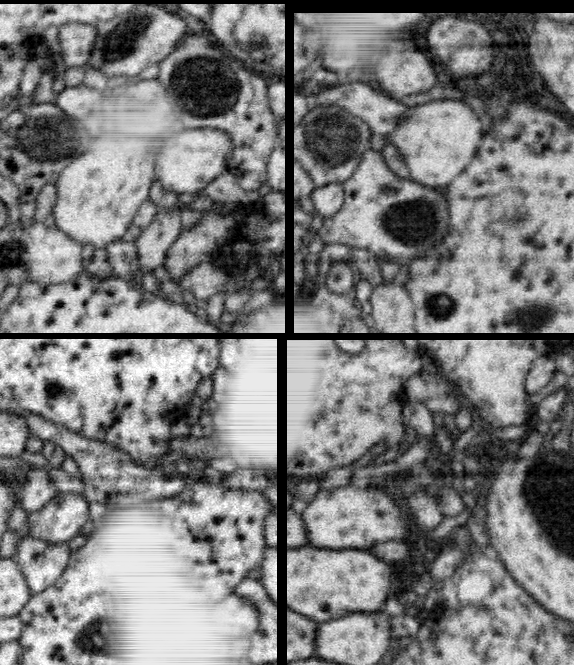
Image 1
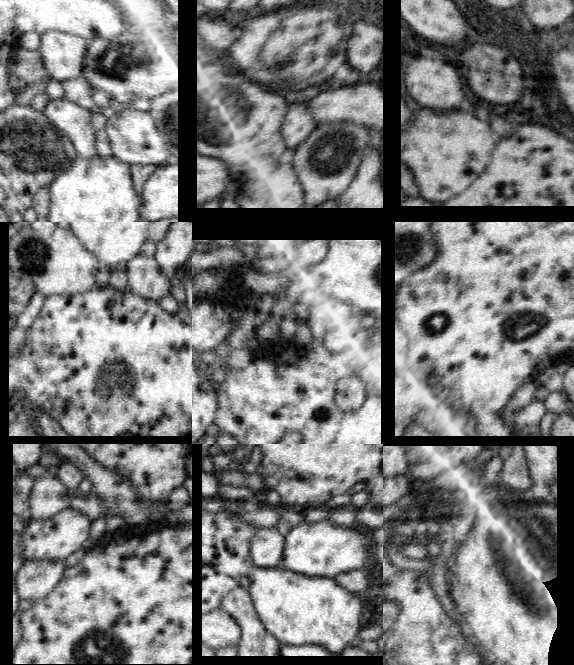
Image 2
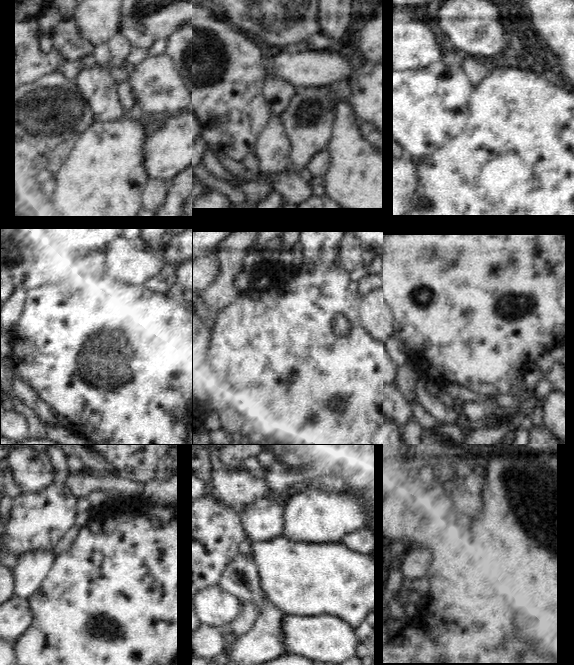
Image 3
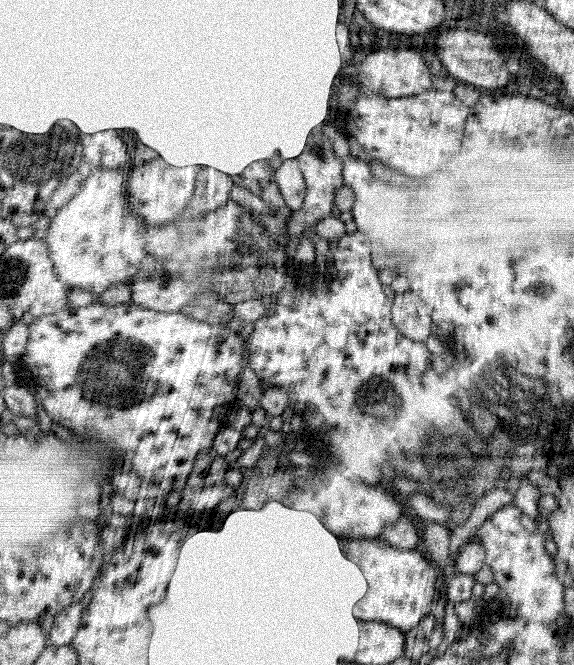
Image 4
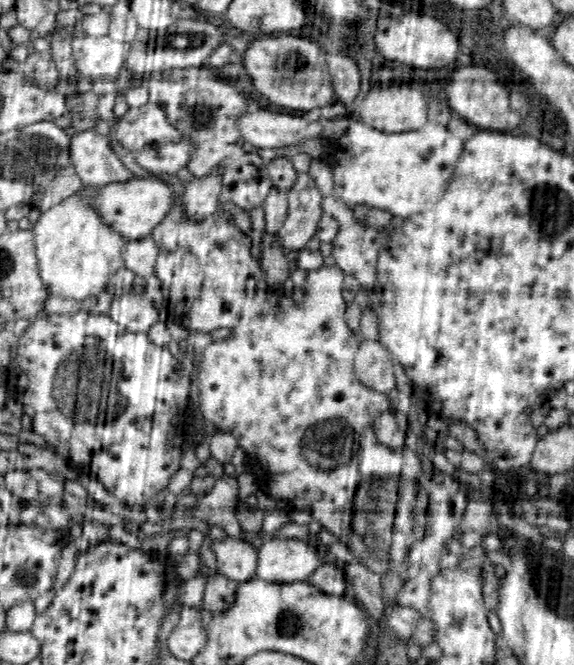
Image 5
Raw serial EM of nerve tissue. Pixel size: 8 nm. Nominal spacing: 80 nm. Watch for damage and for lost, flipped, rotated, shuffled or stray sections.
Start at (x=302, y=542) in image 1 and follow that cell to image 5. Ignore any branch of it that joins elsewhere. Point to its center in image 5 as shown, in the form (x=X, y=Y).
(x=236, y=560)

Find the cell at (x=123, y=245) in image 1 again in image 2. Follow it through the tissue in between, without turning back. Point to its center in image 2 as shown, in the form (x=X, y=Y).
(x=143, y=273)

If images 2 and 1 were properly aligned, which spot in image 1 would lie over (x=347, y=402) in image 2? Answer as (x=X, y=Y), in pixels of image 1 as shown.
(x=347, y=346)

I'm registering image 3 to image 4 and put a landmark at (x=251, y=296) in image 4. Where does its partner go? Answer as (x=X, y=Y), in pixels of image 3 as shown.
(x=215, y=287)

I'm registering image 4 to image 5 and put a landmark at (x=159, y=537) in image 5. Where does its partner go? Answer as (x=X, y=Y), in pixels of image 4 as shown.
(x=199, y=510)

